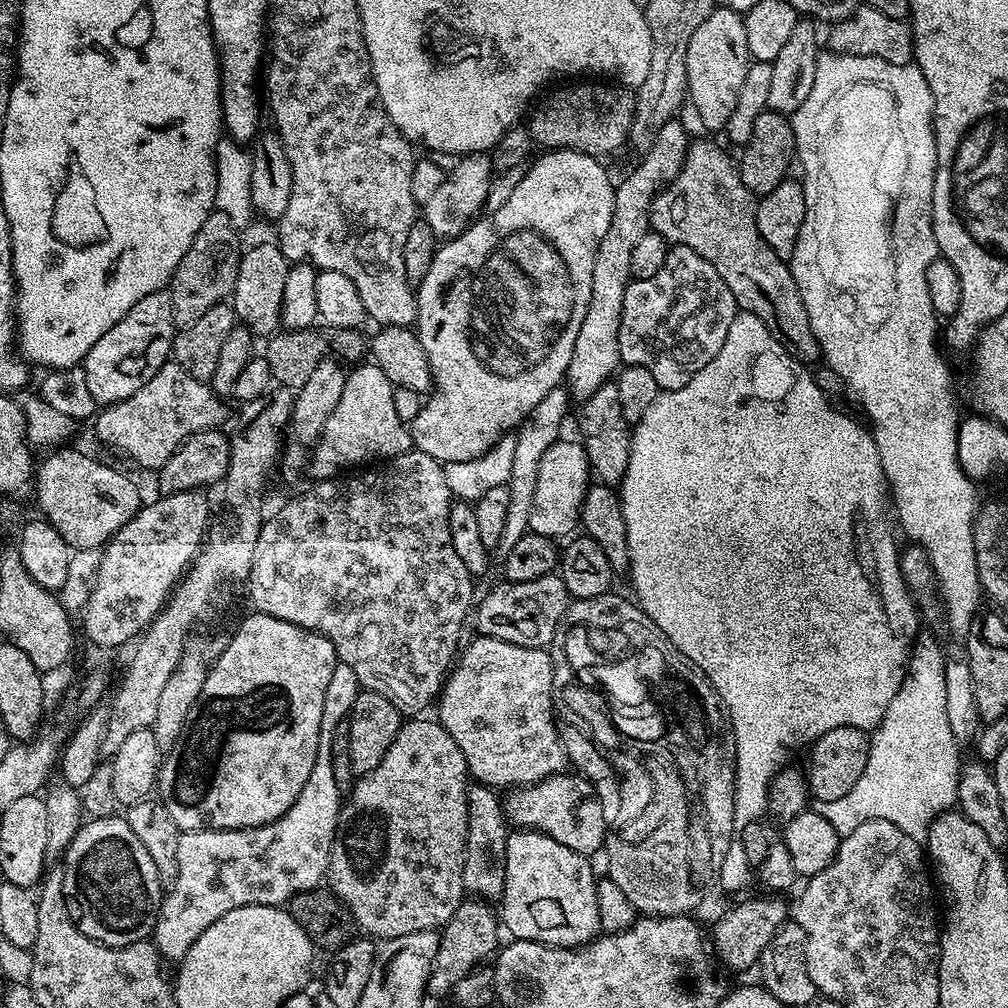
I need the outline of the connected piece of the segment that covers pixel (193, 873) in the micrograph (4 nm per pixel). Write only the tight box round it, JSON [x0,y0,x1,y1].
[154,663,361,961]

